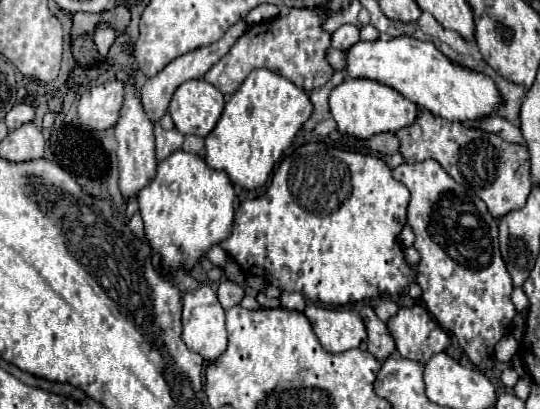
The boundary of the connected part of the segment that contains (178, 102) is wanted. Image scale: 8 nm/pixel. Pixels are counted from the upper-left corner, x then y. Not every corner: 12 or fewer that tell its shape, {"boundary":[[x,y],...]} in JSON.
{"boundary":[[203,79],[175,91],[169,115],[183,135],[207,137],[223,93]]}

